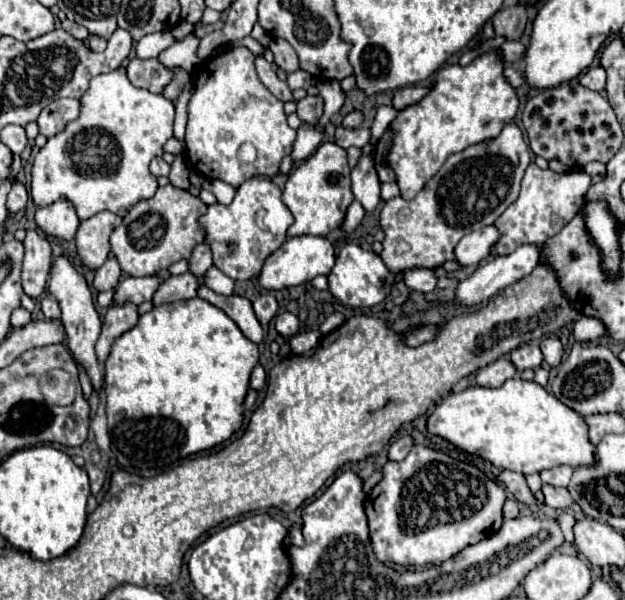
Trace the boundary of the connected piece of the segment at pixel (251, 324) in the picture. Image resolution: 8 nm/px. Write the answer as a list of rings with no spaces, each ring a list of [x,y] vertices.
[[[200,287],[198,289],[198,297],[216,305],[218,309],[222,309],[238,327],[240,331],[254,343],[260,343],[264,333],[262,333],[262,327],[252,311],[252,303],[246,299],[246,297],[240,297],[240,295],[218,295],[214,293],[212,289],[208,287]]]

